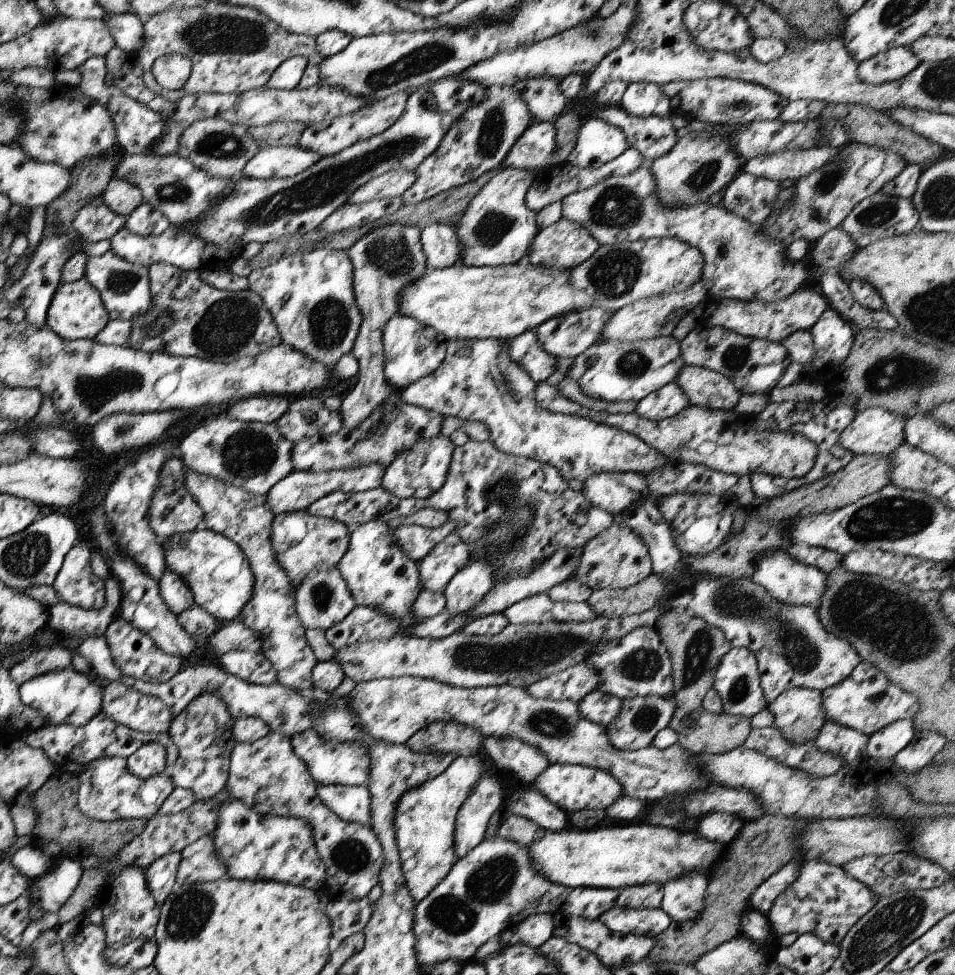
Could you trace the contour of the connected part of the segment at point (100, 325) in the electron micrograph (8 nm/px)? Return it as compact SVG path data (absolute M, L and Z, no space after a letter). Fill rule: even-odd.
M84 276L57 288L48 307L46 326L66 340L93 339L108 324L109 319L101 294Z

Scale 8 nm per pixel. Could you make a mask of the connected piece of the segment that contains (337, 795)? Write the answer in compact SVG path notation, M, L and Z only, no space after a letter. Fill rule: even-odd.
M317 784L318 796L322 802L349 823L371 826L371 794L366 785Z

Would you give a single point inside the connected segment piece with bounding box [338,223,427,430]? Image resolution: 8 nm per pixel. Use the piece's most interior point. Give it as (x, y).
(385, 261)

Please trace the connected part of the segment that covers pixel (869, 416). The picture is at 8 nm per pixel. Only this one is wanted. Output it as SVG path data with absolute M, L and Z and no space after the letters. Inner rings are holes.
M867 408L857 412L855 419L840 433L842 448L853 455L888 455L904 443L904 416L891 413L883 408Z

